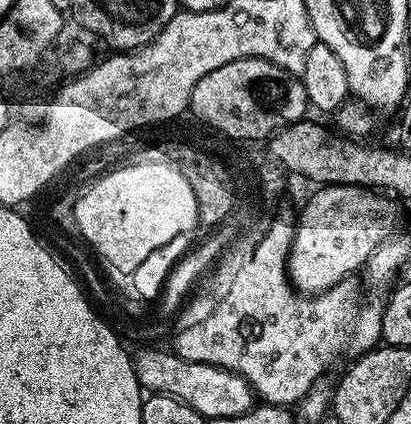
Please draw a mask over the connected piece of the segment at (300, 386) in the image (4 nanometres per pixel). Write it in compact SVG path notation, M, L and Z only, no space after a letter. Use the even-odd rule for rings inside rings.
M291 222L276 223L253 247L240 247L241 245L236 245L226 250L215 266L211 268L210 274L206 279L208 284L205 285L204 283L203 286L184 303L174 323L176 324L176 336L173 337L172 343L170 343L171 350L175 351L177 355L182 356L186 361L198 361L206 365L214 365L215 367L221 367L227 371L233 371L236 375L240 375L250 384L253 392L255 392L259 398L260 395L264 398L261 400L263 400L265 404L273 407L288 407L289 405L299 404L300 399L304 397L306 393L310 393L312 386L314 386L319 379L323 379L329 374L327 372L328 367L334 366L343 355L348 355L347 357L364 355L368 351L373 351L381 342L380 334L382 333L382 313L384 312L384 308L379 302L377 304L360 303L360 287L355 283L357 281L355 278L346 278L338 285L326 289L321 295L307 296L292 286L288 278L288 251L292 247L293 230L294 227Z

